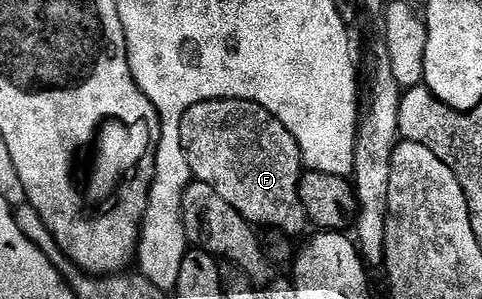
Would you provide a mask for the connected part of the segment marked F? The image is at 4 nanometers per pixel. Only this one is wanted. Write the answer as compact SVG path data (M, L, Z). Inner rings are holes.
M249 100L198 102L198 106L190 106L190 110L186 110L180 137L193 177L199 183L214 186L214 190L218 190L218 194L226 198L234 210L238 210L243 220L264 230L284 232L293 238L299 237L299 232L309 227L308 215L300 201L300 147L298 142L294 142L290 130L286 130L286 126L282 126L274 114Z

